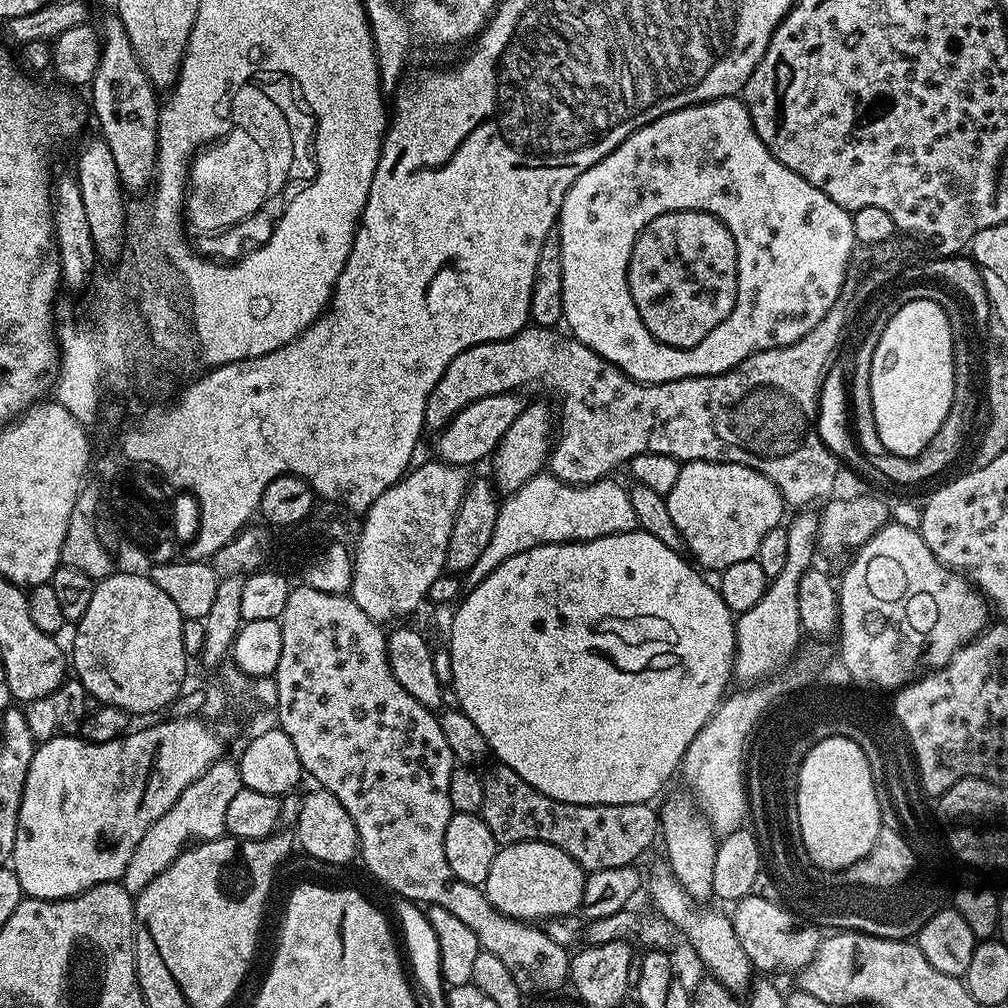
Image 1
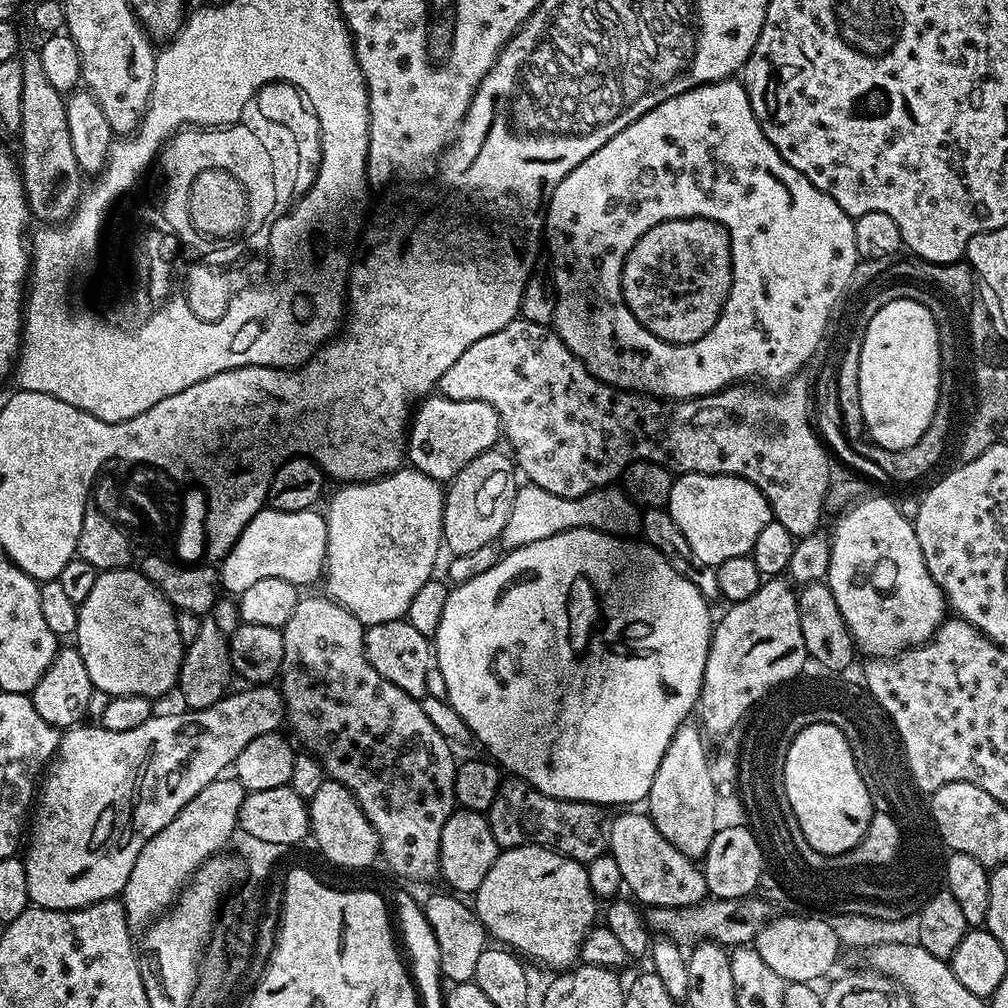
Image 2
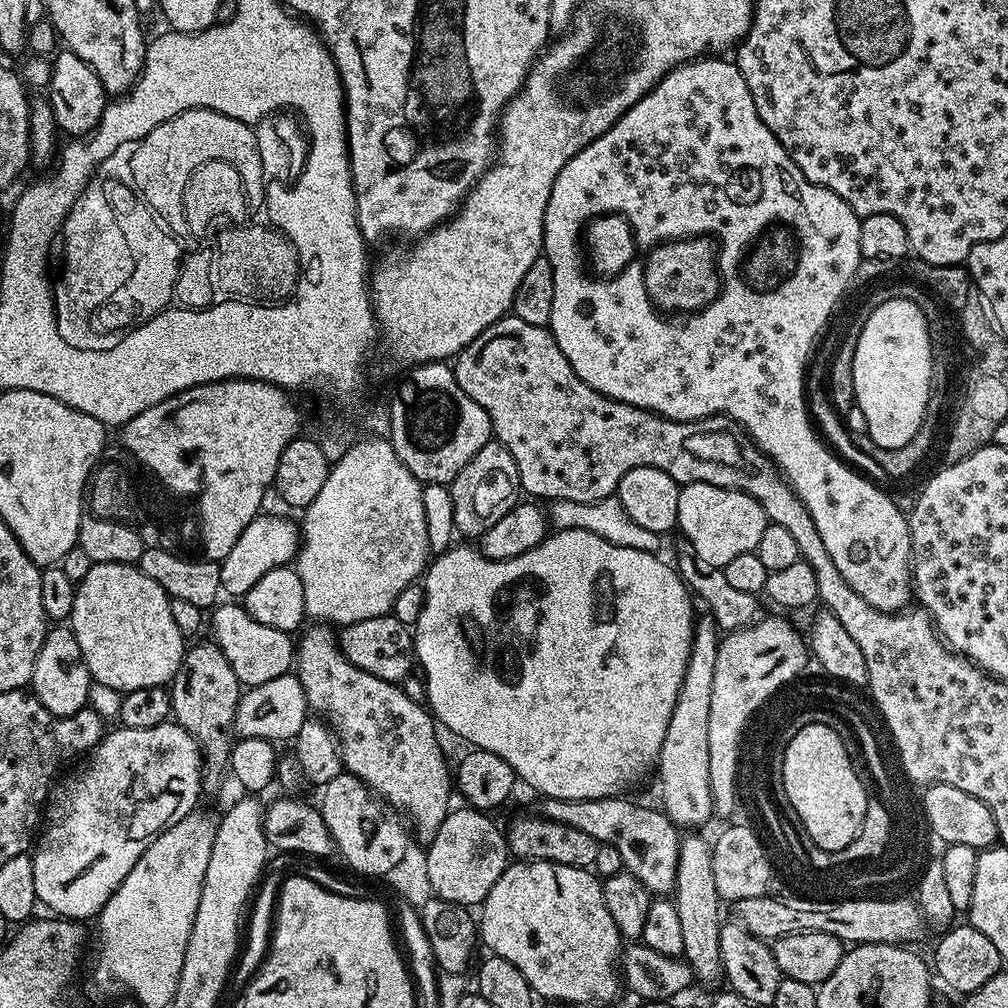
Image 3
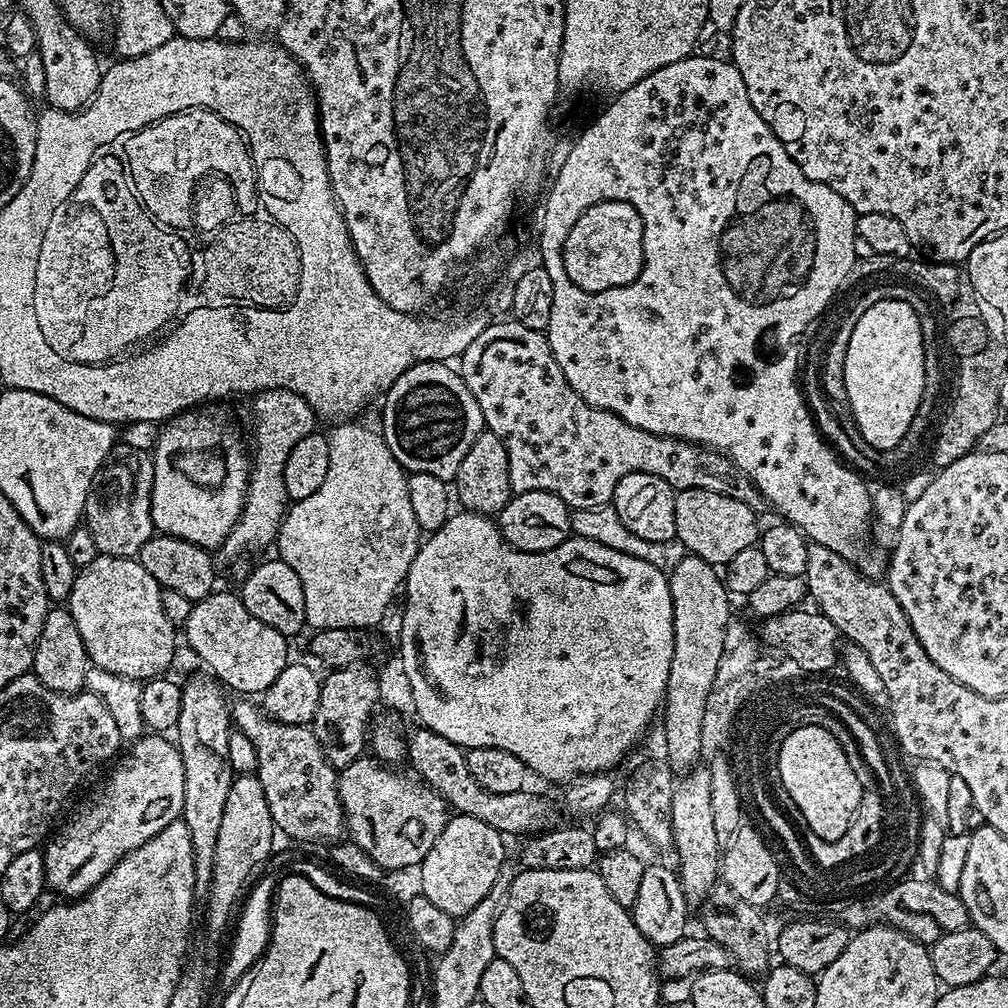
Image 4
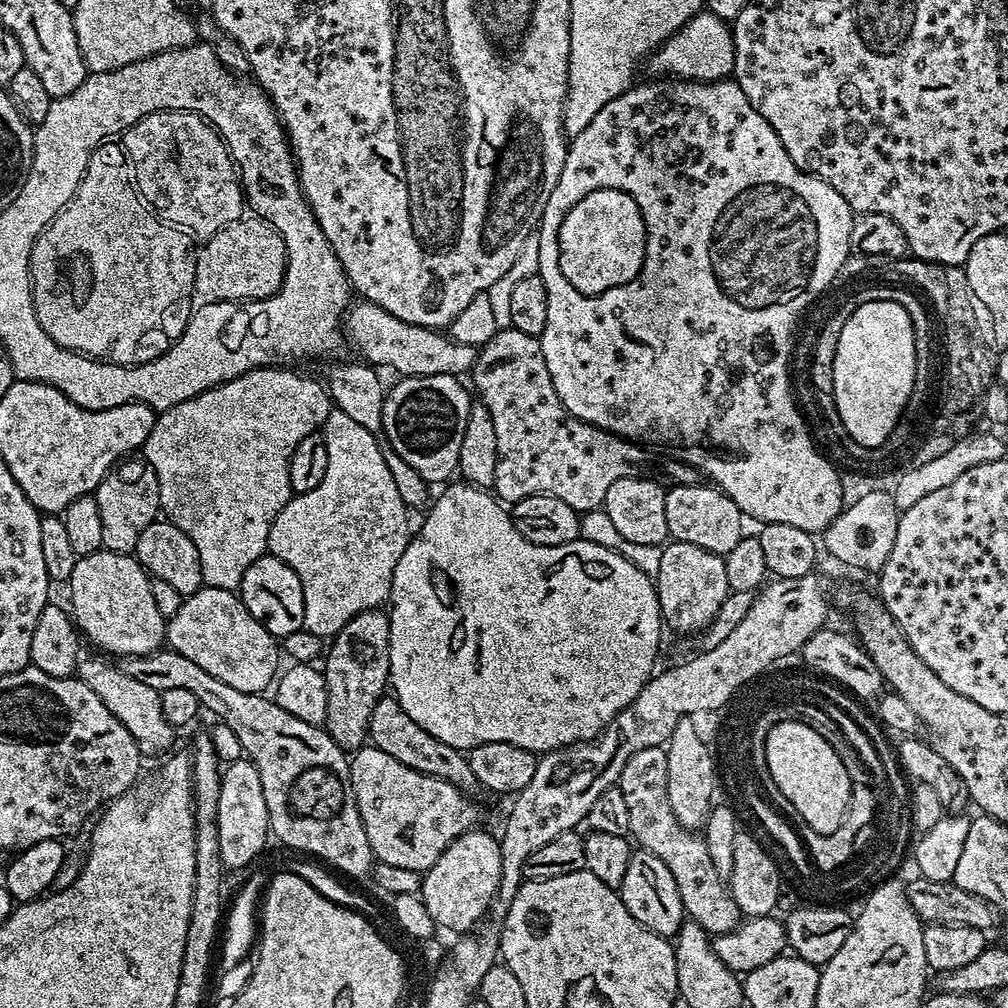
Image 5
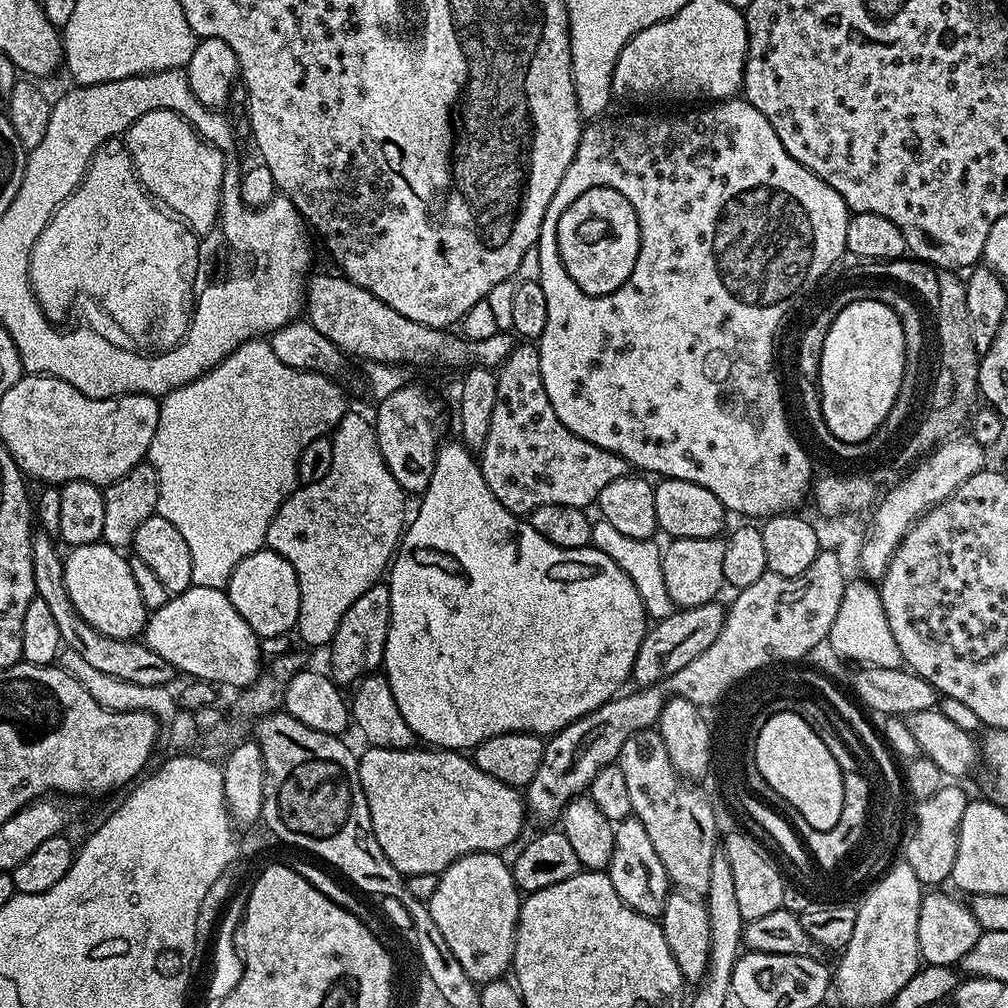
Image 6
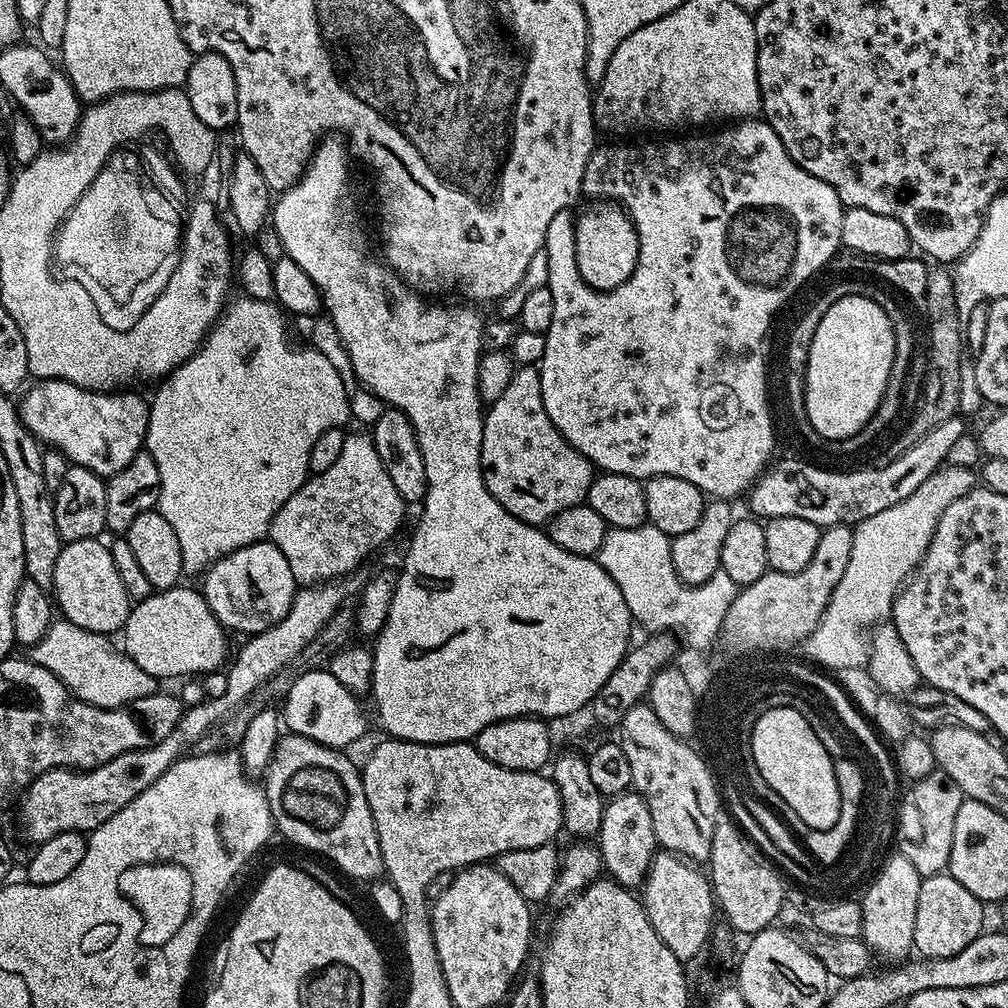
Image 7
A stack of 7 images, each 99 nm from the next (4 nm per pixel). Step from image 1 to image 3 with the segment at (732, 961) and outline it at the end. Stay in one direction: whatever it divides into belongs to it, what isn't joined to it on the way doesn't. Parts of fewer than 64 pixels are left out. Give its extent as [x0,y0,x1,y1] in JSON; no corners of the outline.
[543,796,681,894]

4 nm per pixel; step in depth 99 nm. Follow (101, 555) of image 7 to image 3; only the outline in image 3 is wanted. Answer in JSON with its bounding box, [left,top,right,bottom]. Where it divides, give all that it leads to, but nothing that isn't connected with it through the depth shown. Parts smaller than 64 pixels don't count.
[70,564,186,694]

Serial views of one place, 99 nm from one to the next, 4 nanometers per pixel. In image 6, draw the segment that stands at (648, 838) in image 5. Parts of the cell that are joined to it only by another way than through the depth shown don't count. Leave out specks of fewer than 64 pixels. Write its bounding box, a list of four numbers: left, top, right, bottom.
[618,731,718,894]

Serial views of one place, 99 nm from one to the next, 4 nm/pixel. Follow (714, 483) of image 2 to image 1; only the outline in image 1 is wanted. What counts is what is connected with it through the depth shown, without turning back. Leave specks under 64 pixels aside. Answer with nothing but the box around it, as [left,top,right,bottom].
[666,460,786,570]

